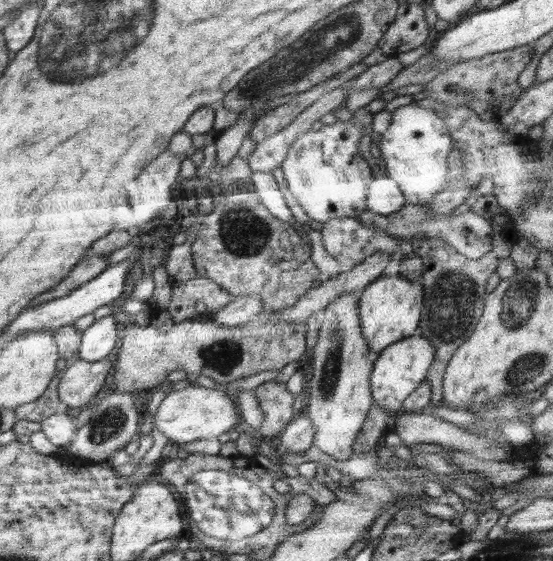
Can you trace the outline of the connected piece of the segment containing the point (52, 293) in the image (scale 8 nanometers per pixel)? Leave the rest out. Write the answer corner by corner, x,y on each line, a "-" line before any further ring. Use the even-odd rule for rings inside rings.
96,255
84,257
61,283
58,283
50,291
38,295
38,298
33,300
32,306
49,303
51,300
69,295
70,292
76,291
78,287
84,286
89,280
96,278
98,274
109,267
109,257
99,257

